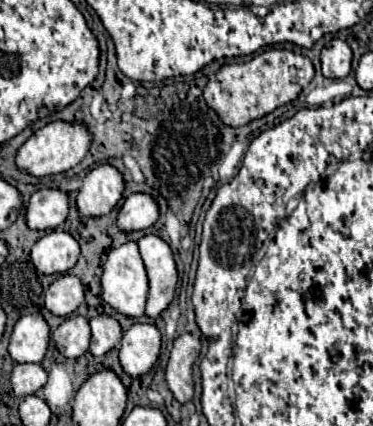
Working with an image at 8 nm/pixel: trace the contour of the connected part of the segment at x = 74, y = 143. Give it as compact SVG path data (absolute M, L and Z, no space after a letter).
M54 121L38 129L30 139L26 139L26 143L16 153L16 167L34 177L50 177L76 167L84 159L88 149L90 149L90 133L86 131L86 127L76 123Z

